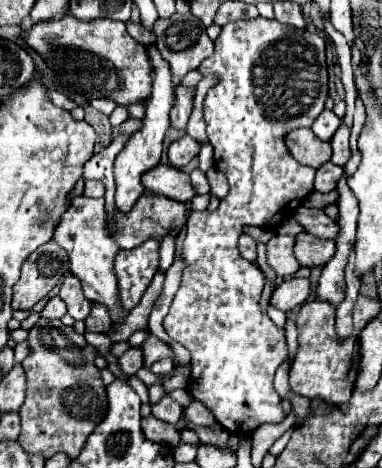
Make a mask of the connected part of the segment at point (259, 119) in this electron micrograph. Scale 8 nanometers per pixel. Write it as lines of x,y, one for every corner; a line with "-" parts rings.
258,17
252,21
226,23
214,45
214,53
202,61
198,71
220,77
218,85
210,89
204,99
204,119
208,141
214,147
214,167
226,175
230,191
216,211
192,211
188,217
186,239
180,249
184,261
182,281
170,313
164,317
164,329
176,343
190,351
190,395
200,399
226,431
250,435
264,423
280,423
284,419
282,399
272,383
276,369
288,359
288,345
284,329
276,327
260,309
264,275
254,263
240,257
238,237
244,233
244,227
250,225
262,229
276,227
286,217
292,217
302,199
314,191
316,171
292,159
284,139
292,129
312,127
314,119
324,111
328,99
326,43
320,35
306,29
286,27
276,19

